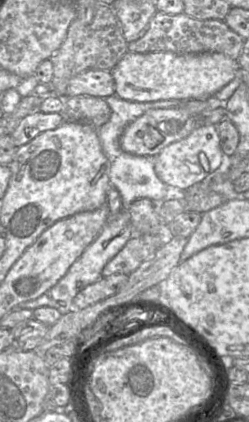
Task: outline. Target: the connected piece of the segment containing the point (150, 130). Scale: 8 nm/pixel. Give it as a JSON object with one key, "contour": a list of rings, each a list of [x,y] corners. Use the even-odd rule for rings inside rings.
{"contour":[[[184,108],[151,109],[127,125],[120,147],[135,156],[157,156],[169,144],[187,137],[198,125],[198,119]]]}

